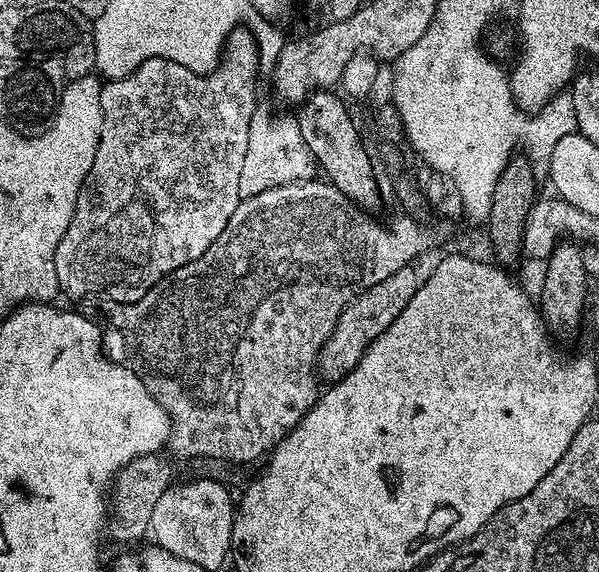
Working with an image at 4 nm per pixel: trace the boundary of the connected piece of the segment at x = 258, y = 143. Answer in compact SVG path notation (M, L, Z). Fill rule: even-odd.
M256 106L253 118L249 118L249 146L245 149L245 163L241 169L240 197L261 194L276 184L290 180L309 180L316 175L317 165L305 138L301 138L301 126L294 115L271 116L263 106Z

